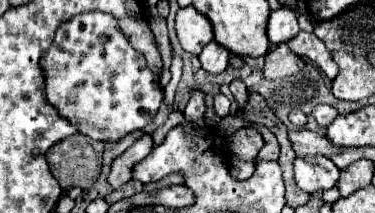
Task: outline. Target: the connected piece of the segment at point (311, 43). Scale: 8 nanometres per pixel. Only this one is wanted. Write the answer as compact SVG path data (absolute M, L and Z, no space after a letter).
M301 30L293 40L289 40L289 48L303 60L315 62L329 80L333 80L337 76L337 64L331 60L331 52L325 48L325 44L313 32Z

